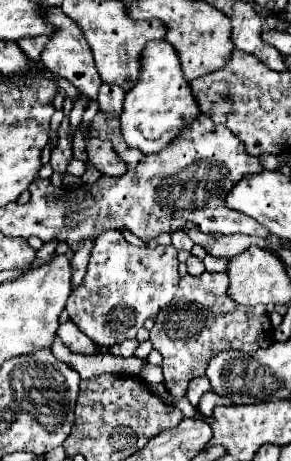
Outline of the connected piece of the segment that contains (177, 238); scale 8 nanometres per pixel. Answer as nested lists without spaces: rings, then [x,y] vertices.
[[[176,230],[174,234],[172,234],[172,246],[176,248],[176,250],[192,250],[192,246],[194,246],[194,242],[188,238],[188,234],[184,232],[184,230]]]

